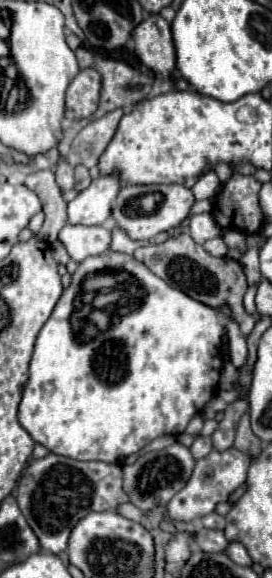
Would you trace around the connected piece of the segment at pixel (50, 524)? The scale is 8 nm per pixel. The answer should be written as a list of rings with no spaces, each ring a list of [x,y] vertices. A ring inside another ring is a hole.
[[[47,454],[41,460],[33,460],[17,488],[19,508],[39,538],[39,544],[45,552],[59,554],[67,550],[67,542],[73,526],[85,518],[89,512],[117,510],[119,504],[129,502],[127,492],[123,490],[123,468],[119,464],[107,462],[79,462],[73,458]]]

